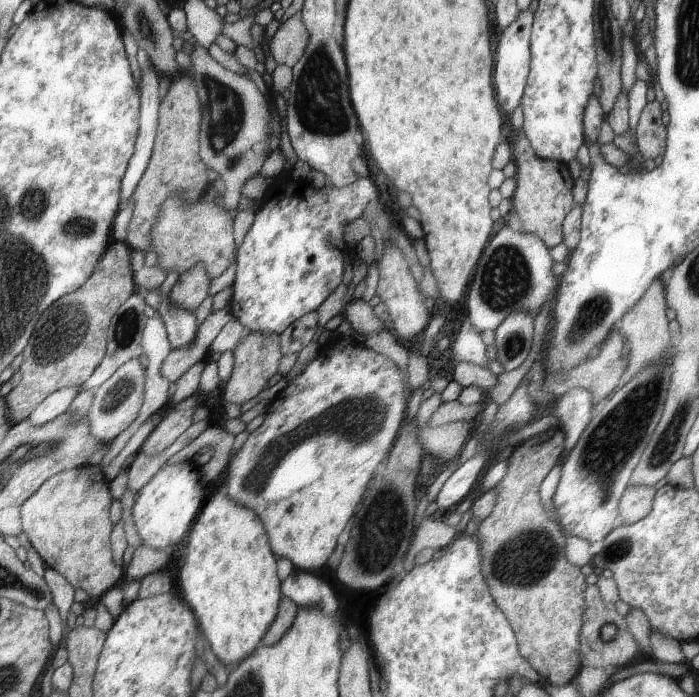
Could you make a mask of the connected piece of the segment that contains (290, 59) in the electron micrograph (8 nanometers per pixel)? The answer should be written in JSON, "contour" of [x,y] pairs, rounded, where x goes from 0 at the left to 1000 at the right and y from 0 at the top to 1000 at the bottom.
{"contour":[[[431,17],[405,32],[383,59],[386,76],[396,92],[419,96],[438,72],[443,47]]]}

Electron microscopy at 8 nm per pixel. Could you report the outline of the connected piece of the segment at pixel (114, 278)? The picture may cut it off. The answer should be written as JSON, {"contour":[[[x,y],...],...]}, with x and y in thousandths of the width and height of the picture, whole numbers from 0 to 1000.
{"contour":[[[160,346],[129,402],[117,413],[82,430],[60,453],[41,498],[33,505],[29,531],[34,534],[34,545],[10,568],[19,610],[44,598],[57,580],[83,560],[123,551],[139,531],[155,502],[157,461],[192,416],[183,364],[186,359],[177,347]]]}

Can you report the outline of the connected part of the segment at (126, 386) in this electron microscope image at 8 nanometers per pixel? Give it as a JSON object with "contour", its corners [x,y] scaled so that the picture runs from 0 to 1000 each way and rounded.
{"contour":[[[189,514],[179,519],[139,558],[129,582],[129,626],[157,636],[173,620],[177,620],[202,588],[207,577],[206,528],[197,519],[199,514]]]}

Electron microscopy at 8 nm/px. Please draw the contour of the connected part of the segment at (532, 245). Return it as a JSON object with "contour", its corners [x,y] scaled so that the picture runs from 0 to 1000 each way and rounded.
{"contour":[[[727,320],[721,323],[690,360],[682,389],[672,405],[667,442],[675,468],[690,478],[712,471],[730,451],[773,445],[798,410],[798,399],[790,390],[790,382],[793,372],[774,340],[747,331],[737,333]]]}

